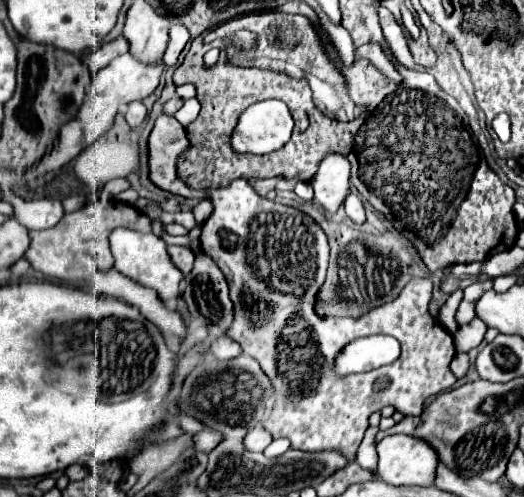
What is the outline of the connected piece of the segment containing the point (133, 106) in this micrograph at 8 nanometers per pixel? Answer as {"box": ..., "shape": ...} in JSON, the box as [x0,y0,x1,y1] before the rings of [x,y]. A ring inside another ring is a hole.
{"box":[125,101,147,129],"shape":[[[133,101],[133,103],[127,105],[125,119],[127,119],[127,123],[129,123],[133,129],[137,129],[137,127],[143,123],[145,115],[147,115],[147,109],[145,109],[145,105],[143,105],[141,101]]]}

